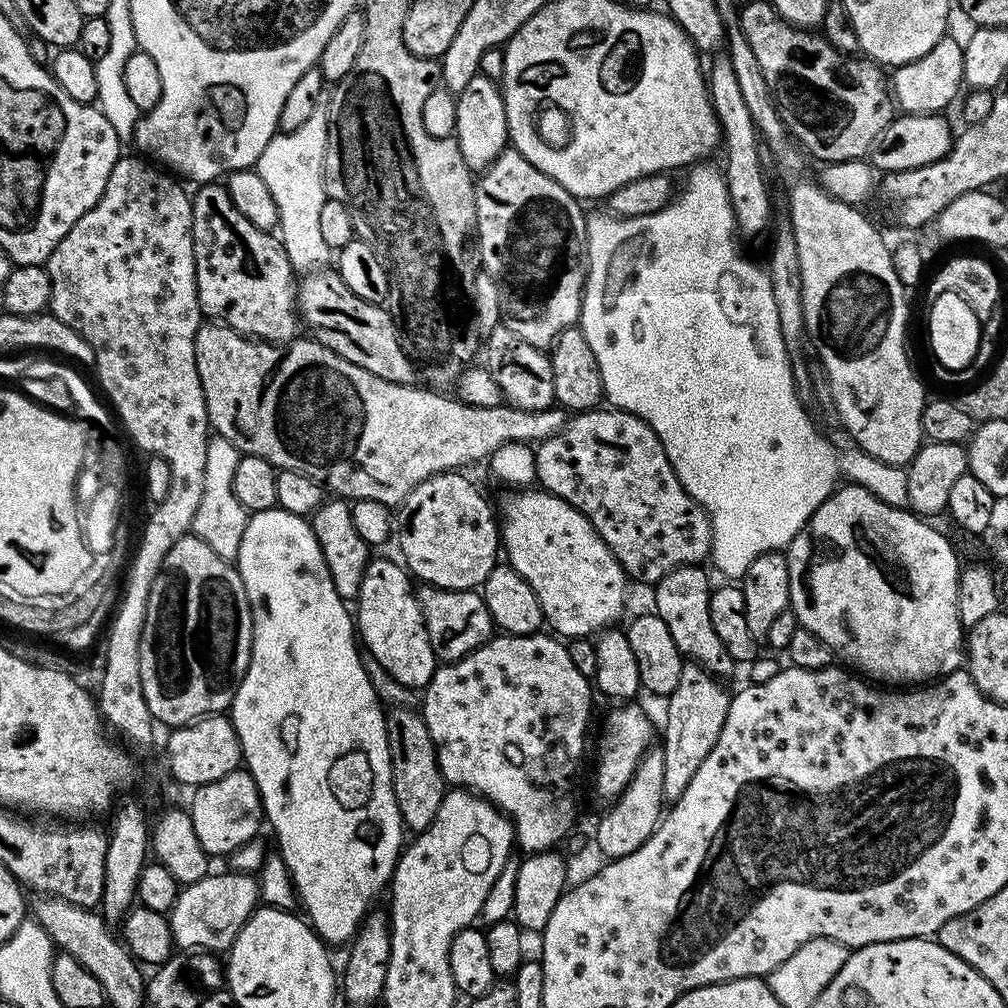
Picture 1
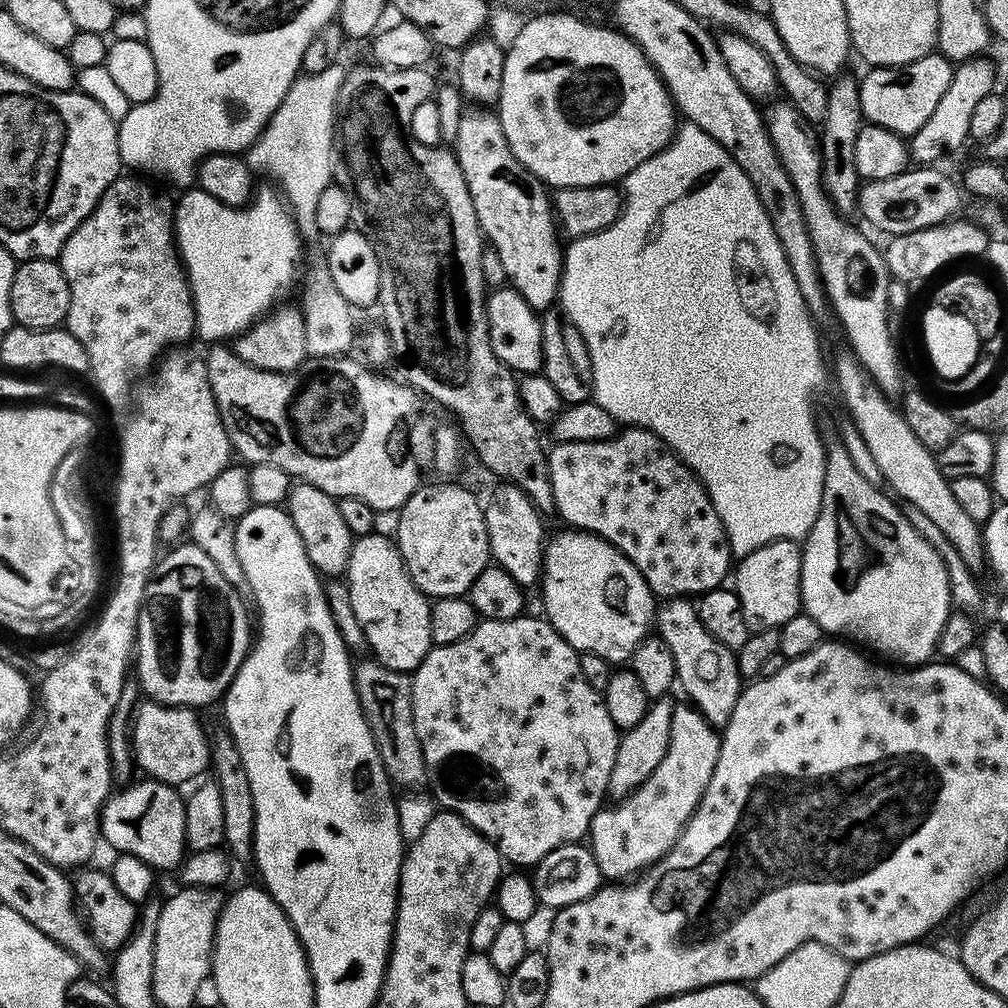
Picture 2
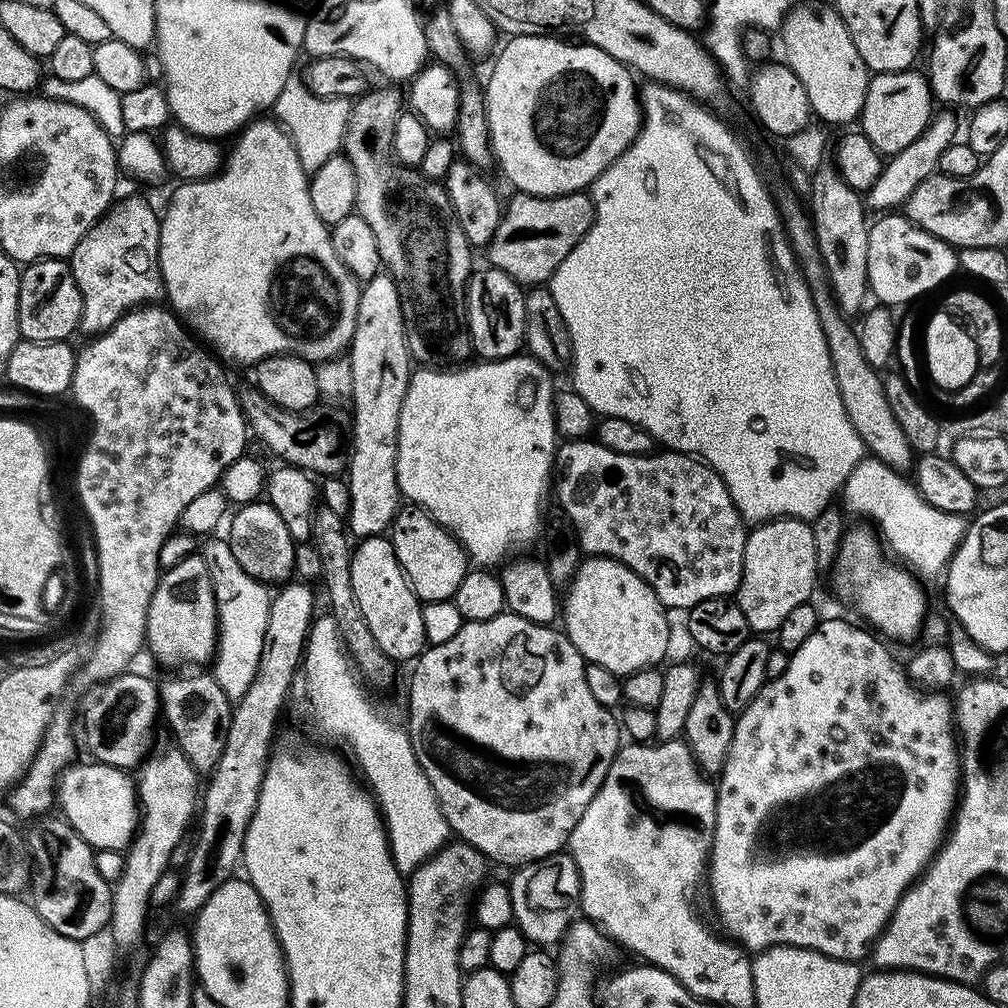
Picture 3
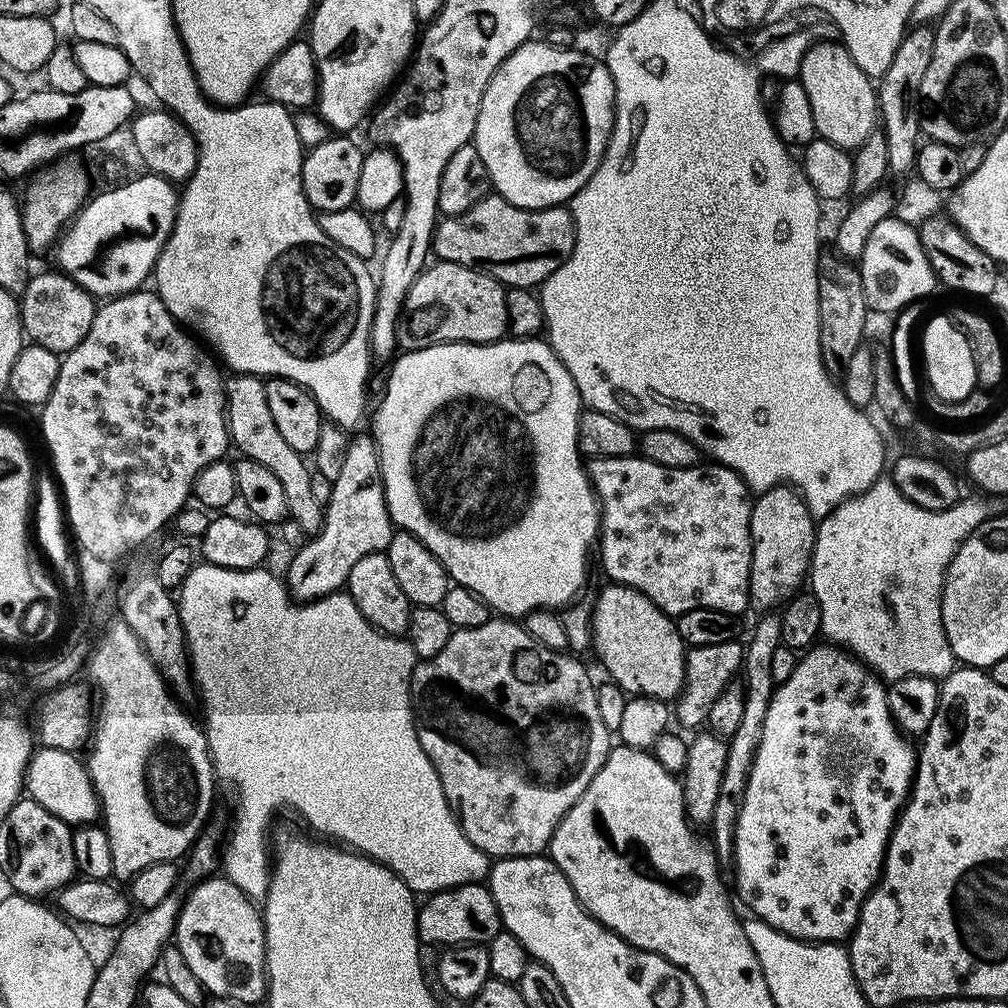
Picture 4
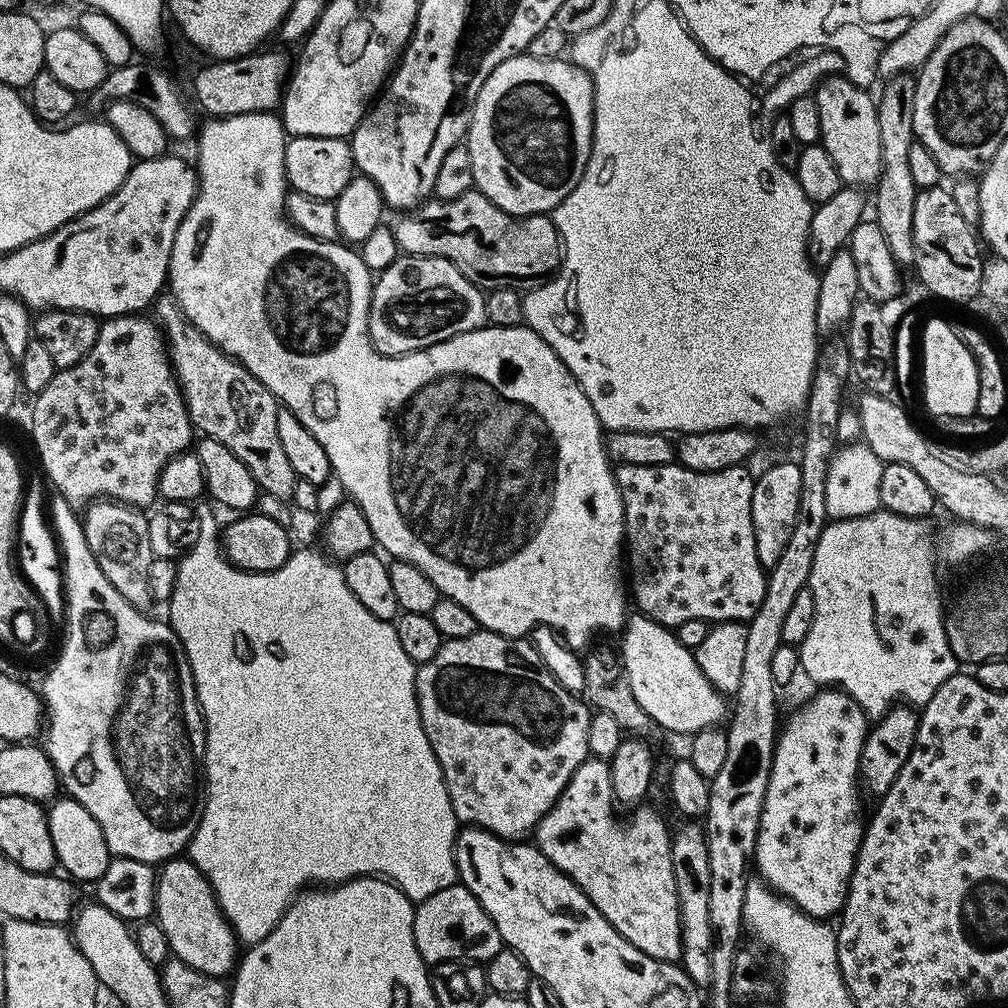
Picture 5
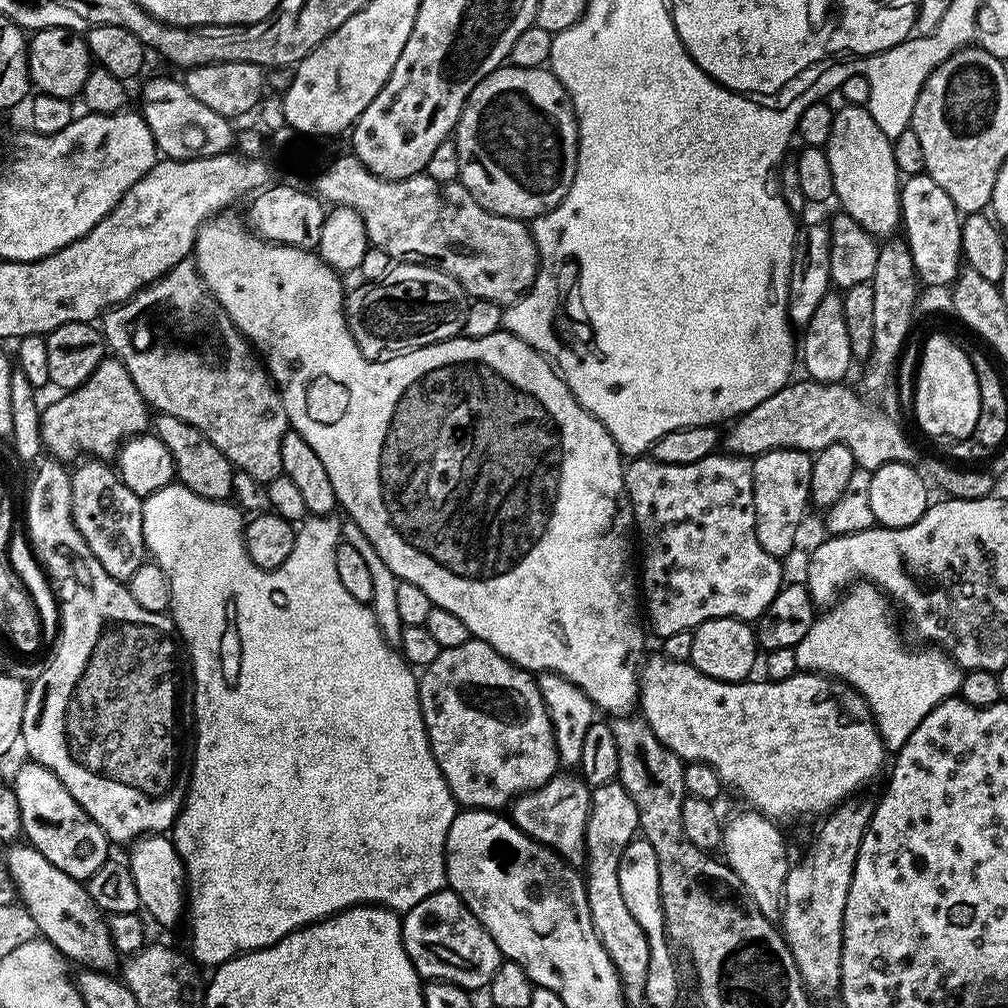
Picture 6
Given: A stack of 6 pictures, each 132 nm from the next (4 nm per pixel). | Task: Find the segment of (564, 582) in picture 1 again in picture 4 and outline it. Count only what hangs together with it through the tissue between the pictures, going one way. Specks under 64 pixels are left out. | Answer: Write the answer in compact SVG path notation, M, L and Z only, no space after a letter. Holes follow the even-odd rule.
M605 583L592 610L594 652L600 655L611 679L629 694L675 701L684 687L686 645L680 639L673 617L654 606L638 590L625 584Z

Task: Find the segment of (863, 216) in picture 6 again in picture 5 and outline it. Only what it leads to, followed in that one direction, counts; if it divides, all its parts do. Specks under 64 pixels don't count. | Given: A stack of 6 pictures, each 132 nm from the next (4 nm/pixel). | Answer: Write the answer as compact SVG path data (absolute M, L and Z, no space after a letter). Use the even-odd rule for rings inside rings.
M835 74L820 80L814 95L818 102L818 115L822 117L820 143L830 158L834 158L841 181L848 186L875 185L880 176L882 142L878 142L878 114L873 93L854 85L844 74Z

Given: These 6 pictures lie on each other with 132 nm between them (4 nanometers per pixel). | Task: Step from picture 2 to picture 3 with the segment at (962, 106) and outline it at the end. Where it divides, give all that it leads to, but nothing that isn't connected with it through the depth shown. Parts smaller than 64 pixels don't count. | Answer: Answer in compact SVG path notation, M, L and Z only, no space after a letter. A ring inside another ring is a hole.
M952 110L940 111L933 115L924 127L924 133L914 142L910 142L906 150L887 157L884 169L878 174L878 182L874 182L874 186L870 186L870 190L866 193L866 204L871 211L873 208L876 214L884 214L889 210L899 209L896 208L899 204L900 207L907 205L910 194L918 190L920 183L926 182L926 178L937 175L942 150L946 150L946 146L957 143L958 140L956 136L957 113Z

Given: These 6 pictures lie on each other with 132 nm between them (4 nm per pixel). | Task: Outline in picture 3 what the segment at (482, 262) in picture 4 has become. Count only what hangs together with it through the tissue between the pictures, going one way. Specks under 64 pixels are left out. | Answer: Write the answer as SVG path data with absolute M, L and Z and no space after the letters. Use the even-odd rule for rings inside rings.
M587 191L567 192L561 196L532 196L516 192L513 200L503 205L498 230L488 243L487 263L502 270L521 286L544 286L562 266L566 254L590 230L596 217L596 207Z

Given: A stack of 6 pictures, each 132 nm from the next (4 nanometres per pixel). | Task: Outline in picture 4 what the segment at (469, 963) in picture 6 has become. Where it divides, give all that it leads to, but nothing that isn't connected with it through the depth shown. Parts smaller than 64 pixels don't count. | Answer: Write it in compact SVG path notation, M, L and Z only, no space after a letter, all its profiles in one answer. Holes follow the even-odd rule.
M487 883L460 884L457 888L448 888L427 897L425 904L419 905L416 914L416 930L421 941L439 946L454 944L487 945L502 931L500 911L492 897L492 889Z

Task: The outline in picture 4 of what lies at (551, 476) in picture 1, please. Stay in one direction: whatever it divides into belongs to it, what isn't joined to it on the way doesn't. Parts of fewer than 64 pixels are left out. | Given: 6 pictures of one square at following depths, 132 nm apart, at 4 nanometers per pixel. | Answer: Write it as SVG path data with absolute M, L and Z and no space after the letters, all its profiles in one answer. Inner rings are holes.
M645 456L589 459L586 464L592 491L600 502L598 552L607 579L638 590L667 616L681 616L686 610L709 608L741 614L750 608L748 579L752 561L750 514L753 497L748 484L725 464L708 462L695 468L674 470L658 466Z

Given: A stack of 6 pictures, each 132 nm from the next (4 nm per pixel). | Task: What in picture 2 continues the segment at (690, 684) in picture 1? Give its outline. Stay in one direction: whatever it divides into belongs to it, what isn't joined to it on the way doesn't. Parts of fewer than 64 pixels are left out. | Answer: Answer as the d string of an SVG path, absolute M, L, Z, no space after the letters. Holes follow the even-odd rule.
M687 703L676 704L674 718L670 722L670 746L666 750L666 758L658 762L658 770L635 788L632 793L623 797L616 809L601 807L592 819L590 829L590 847L600 867L600 875L608 882L624 882L629 878L649 869L658 863L671 850L674 842L684 831L688 819L694 814L706 786L710 782L710 774L714 774L714 766L720 753L721 733L702 718L700 711Z

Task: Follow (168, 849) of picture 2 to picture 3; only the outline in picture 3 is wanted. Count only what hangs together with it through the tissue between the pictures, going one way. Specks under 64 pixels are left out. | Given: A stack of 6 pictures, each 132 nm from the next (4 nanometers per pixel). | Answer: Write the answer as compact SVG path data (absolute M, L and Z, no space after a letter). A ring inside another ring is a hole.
M95 762L80 763L69 764L56 781L56 804L61 808L59 811L69 826L93 850L124 852L138 831L135 779L123 768Z

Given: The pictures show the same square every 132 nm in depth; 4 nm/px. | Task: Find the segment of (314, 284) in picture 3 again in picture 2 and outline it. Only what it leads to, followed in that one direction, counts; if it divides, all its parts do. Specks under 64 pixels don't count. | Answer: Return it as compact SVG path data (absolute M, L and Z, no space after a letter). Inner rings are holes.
M275 187L264 188L255 193L252 199L242 208L231 208L222 202L218 202L218 198L214 198L210 194L199 190L188 190L183 193L181 200L177 199L174 204L174 223L176 226L176 246L180 254L181 261L185 272L188 273L188 285L192 291L192 305L194 306L194 314L196 315L196 332L204 340L212 340L208 342L228 342L247 330L247 328L255 324L261 316L268 315L281 303L280 300L292 287L297 287L298 276L296 280L296 271L300 268L300 239L302 233L296 225L296 220L289 209L288 204L283 195Z

